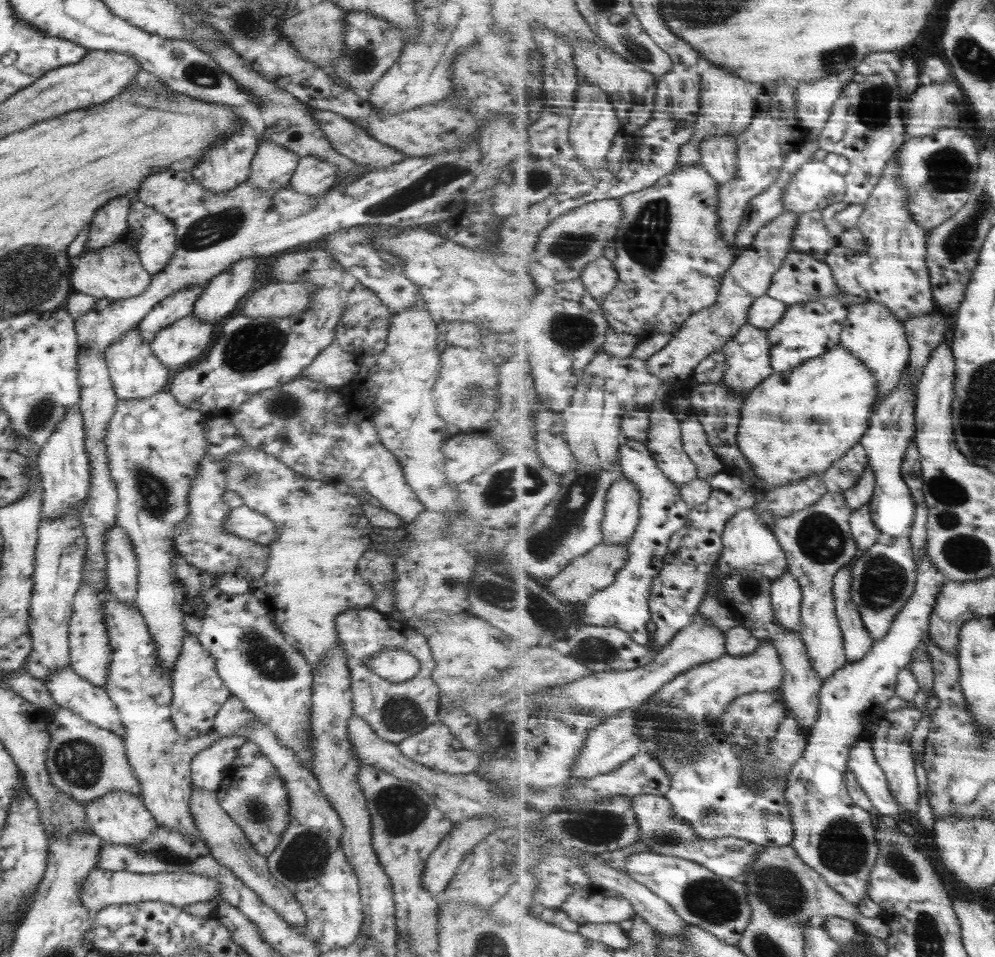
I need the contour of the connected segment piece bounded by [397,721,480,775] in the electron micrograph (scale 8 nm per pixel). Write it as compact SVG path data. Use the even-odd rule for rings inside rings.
M439 721L408 736L397 746L408 759L450 775L474 773L480 765L480 758L472 750L466 750Z

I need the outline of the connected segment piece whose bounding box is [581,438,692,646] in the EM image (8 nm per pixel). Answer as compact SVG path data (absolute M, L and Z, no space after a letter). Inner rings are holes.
M624 439L621 447L621 465L625 476L640 487L642 493L642 518L637 534L629 543L629 559L626 566L617 574L612 586L597 592L585 605L582 622L587 625L611 626L631 633L632 638L650 646L653 634L648 631L648 622L653 620L651 594L655 587L654 580L665 567L666 557L670 554L670 541L675 534L688 524L691 506L684 500L683 490L664 474L660 465L652 456L646 442Z

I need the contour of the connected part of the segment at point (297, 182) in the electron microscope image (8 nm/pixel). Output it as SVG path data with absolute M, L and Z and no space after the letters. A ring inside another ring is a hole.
M302 156L289 186L302 195L318 197L337 182L337 166L314 156Z

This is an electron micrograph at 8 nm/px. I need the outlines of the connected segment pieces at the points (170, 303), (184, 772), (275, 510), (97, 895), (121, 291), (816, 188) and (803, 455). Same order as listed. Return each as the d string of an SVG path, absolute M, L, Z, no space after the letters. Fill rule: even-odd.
M204 285L185 288L185 290L168 296L156 304L137 324L140 333L142 333L142 339L149 344L154 339L154 335L158 331L162 331L162 328L190 315L198 296L202 294L204 289Z
M105 572L105 590L103 590L103 603L105 604L105 623L107 633L110 639L111 661L109 666L108 681L104 690L106 696L116 706L122 728L125 730L121 739L124 742L125 754L128 763L132 767L135 777L138 779L141 797L143 798L145 807L154 817L157 825L162 825L168 831L178 831L184 836L193 836L199 838L199 831L194 826L194 820L190 816L189 800L193 793L193 785L191 784L191 768L194 756L204 750L210 748L214 742L218 742L220 736L214 729L210 729L206 734L202 734L199 739L189 740L178 731L174 730L171 722L170 708L172 705L173 689L172 689L172 670L163 670L157 660L157 644L151 637L148 625L141 615L136 602L133 604L125 604L120 602L119 598L115 598L115 594L111 594L107 589L107 573Z
M249 444L229 456L225 463L227 490L235 492L248 508L270 519L277 532L274 542L268 545L267 571L252 587L252 594L271 610L275 624L295 643L313 674L327 652L339 642L336 617L349 608L373 608L377 592L359 575L357 568L365 551L370 550L373 539L371 525L364 515L360 500L354 495L344 493L334 485L300 476L275 456L258 451ZM296 490L302 490L306 495L296 496Z
M94 867L82 885L80 900L83 907L94 916L101 908L111 904L134 904L144 901L160 901L178 908L198 902L208 902L219 896L219 884L210 877L193 872L157 872L138 874L128 871L110 871Z
M128 227L126 233L118 239L116 245L99 248L99 250L85 250L76 265L72 267L70 282L73 292L94 296L98 299L122 300L142 294L151 283L152 275L142 267L134 245L134 230Z
M814 159L805 164L786 187L784 207L787 212L804 215L822 211L842 203L848 183L841 172L836 172L825 160Z
M840 344L824 356L808 360L792 371L775 372L746 398L739 430L739 445L751 460L755 475L768 489L778 489L802 481L819 472L825 473L844 458L870 430L878 396L878 381L871 368L850 349Z

